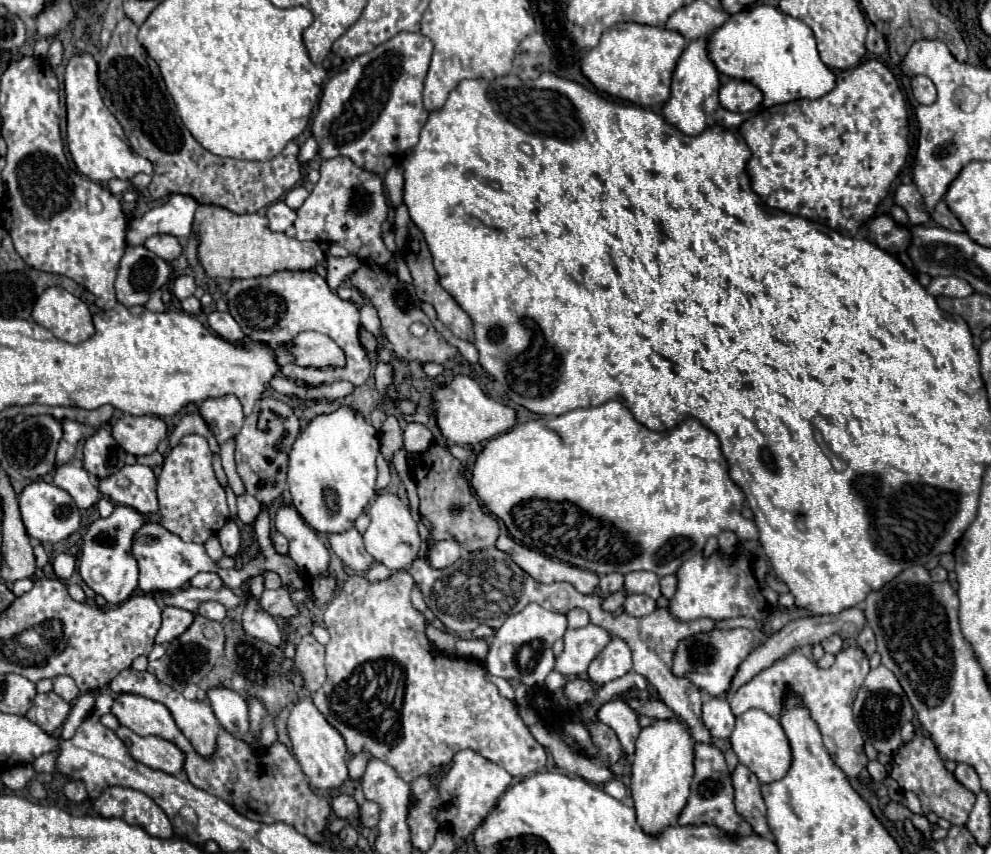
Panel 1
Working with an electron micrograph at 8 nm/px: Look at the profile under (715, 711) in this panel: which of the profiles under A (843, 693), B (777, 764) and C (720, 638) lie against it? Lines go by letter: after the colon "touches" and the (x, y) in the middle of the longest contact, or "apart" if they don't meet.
A: touches (730, 707)
B: touches (733, 728)
C: touches (714, 697)

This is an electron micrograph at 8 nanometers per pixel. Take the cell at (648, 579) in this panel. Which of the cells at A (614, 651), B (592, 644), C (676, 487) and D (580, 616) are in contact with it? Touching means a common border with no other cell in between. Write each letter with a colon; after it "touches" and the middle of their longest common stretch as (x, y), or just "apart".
A: apart
B: apart
C: touches (644, 570)
D: apart

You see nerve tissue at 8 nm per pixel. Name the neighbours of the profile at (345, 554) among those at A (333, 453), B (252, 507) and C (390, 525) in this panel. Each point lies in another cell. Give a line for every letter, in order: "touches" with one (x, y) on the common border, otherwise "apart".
A: touches (342, 531)
B: apart
C: touches (367, 550)

